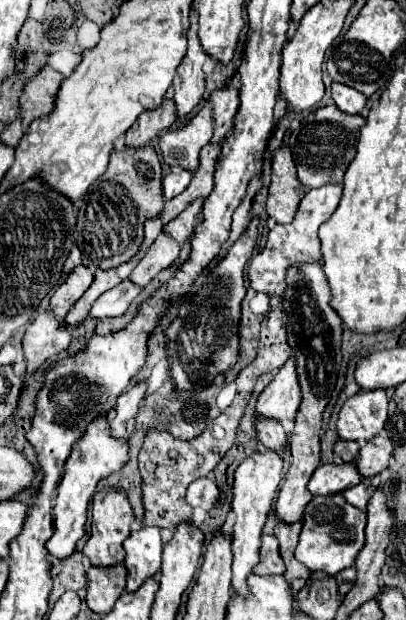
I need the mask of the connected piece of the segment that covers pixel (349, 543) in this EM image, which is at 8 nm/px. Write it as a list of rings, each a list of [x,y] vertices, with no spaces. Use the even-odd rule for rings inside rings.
[[[343,494],[313,496],[303,514],[303,530],[295,548],[295,558],[311,572],[321,570],[333,576],[355,564],[355,558],[365,544],[365,524],[365,512],[345,502]]]

